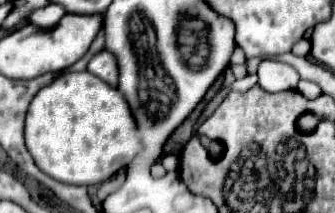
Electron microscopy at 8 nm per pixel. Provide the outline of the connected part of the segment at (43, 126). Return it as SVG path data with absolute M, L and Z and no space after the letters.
M87 71L63 73L35 95L25 117L25 143L45 175L69 185L103 183L141 149L137 125L123 95Z

